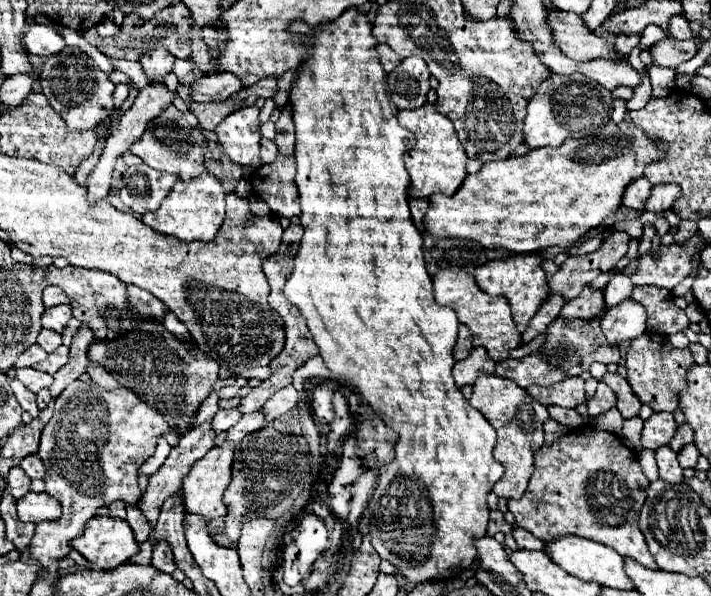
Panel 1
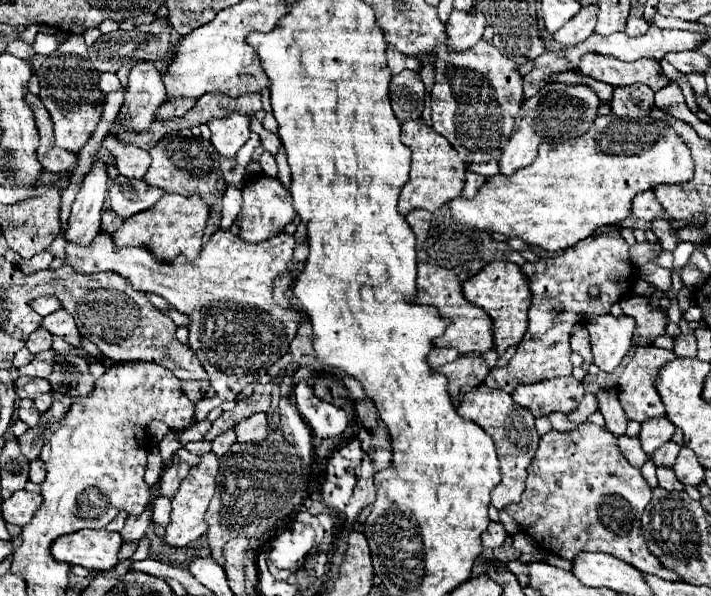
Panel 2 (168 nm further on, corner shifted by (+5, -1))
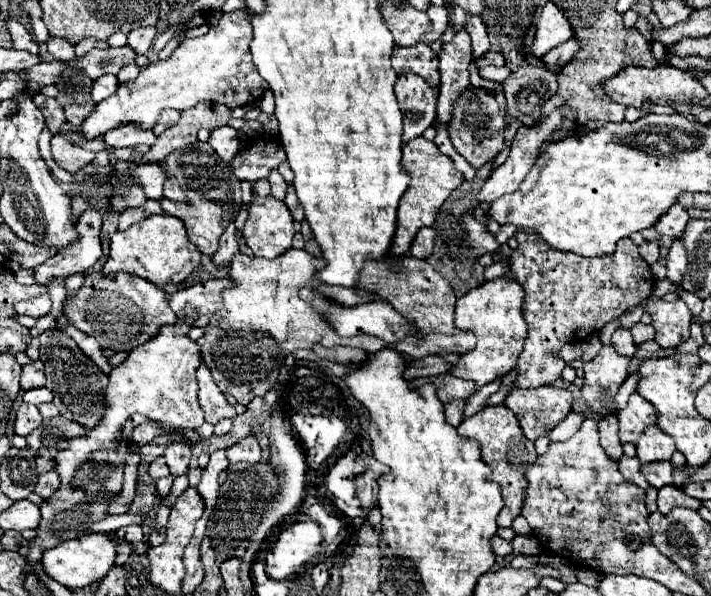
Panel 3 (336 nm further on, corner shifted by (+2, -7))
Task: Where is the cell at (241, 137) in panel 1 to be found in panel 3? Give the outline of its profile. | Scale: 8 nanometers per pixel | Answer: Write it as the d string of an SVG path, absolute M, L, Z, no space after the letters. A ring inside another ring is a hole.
M229 126L215 128L215 130L211 132L211 136L209 136L207 142L213 146L215 154L219 154L225 162L231 162L233 156L237 154L239 146L241 146L241 142L239 142L239 138L237 138L237 130L233 130L233 128L229 128Z

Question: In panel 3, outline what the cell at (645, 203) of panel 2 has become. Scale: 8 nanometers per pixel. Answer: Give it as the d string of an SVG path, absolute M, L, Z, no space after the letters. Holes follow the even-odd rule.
M675 204L673 208L669 208L669 212L665 216L661 216L661 220L657 220L657 224L653 226L659 234L669 236L669 238L681 238L685 226L689 222L689 214L685 208L681 208L681 204Z

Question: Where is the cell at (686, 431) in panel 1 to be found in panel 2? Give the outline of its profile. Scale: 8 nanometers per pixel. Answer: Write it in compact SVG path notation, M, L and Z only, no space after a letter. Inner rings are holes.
M670 440L670 442L666 442L666 444L662 444L650 458L654 460L654 464L656 466L674 466L674 462L676 462L676 456L678 456L678 452L680 452L680 444L676 444L674 440Z

